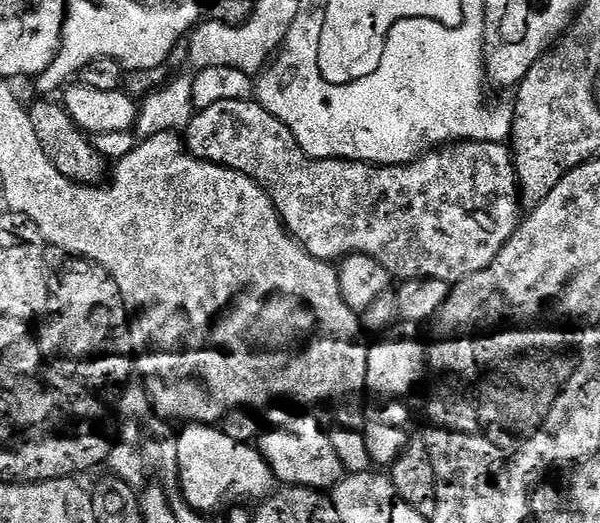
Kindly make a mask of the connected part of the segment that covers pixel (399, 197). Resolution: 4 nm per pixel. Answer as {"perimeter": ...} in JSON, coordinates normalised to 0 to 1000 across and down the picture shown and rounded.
{"perimeter":[[[412,187],[393,189],[388,195],[362,195],[362,203],[330,208],[312,237],[308,258],[312,258],[312,264],[308,260],[308,283],[317,296],[342,308],[345,314],[365,314],[370,321],[385,323],[400,337],[412,338],[430,352],[443,369],[445,380],[457,390],[472,434],[478,438],[480,451],[507,482],[513,482],[523,497],[565,501],[573,489],[612,489],[618,497],[628,499],[653,532],[665,539],[673,535],[733,535],[750,545],[757,537],[773,535],[782,524],[808,512],[813,501],[830,486],[835,470],[858,446],[868,419],[860,346],[847,340],[832,352],[832,321],[825,315],[823,294],[818,293],[823,289],[810,275],[760,272],[750,279],[733,279],[708,293],[697,306],[682,308],[680,314],[627,317],[623,314],[598,314],[592,306],[522,306],[498,289],[497,275],[482,266],[478,247],[465,231],[457,229],[450,218],[432,205],[430,197]]]}

